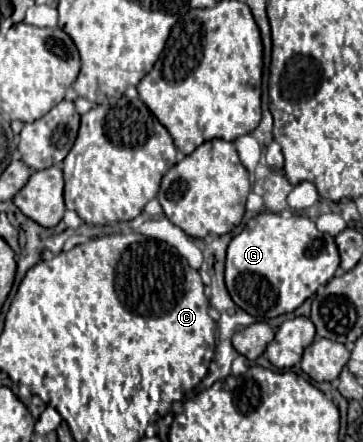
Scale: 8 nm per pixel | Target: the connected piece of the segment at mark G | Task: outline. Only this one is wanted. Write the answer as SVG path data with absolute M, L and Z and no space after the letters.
M257 214L227 248L225 286L233 302L247 314L267 320L299 308L339 268L339 252L331 234L319 232L307 216Z

